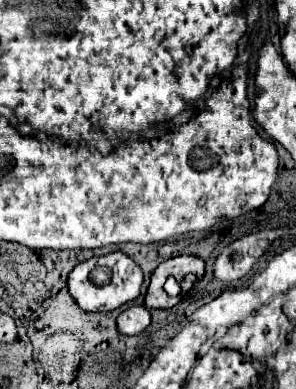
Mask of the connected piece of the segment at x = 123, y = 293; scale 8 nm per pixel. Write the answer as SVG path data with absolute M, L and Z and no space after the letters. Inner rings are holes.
M114 251L102 257L92 257L72 269L68 275L68 293L74 297L76 305L84 311L98 313L98 311L114 311L124 303L132 301L140 293L142 285L142 271L140 267L122 251Z

